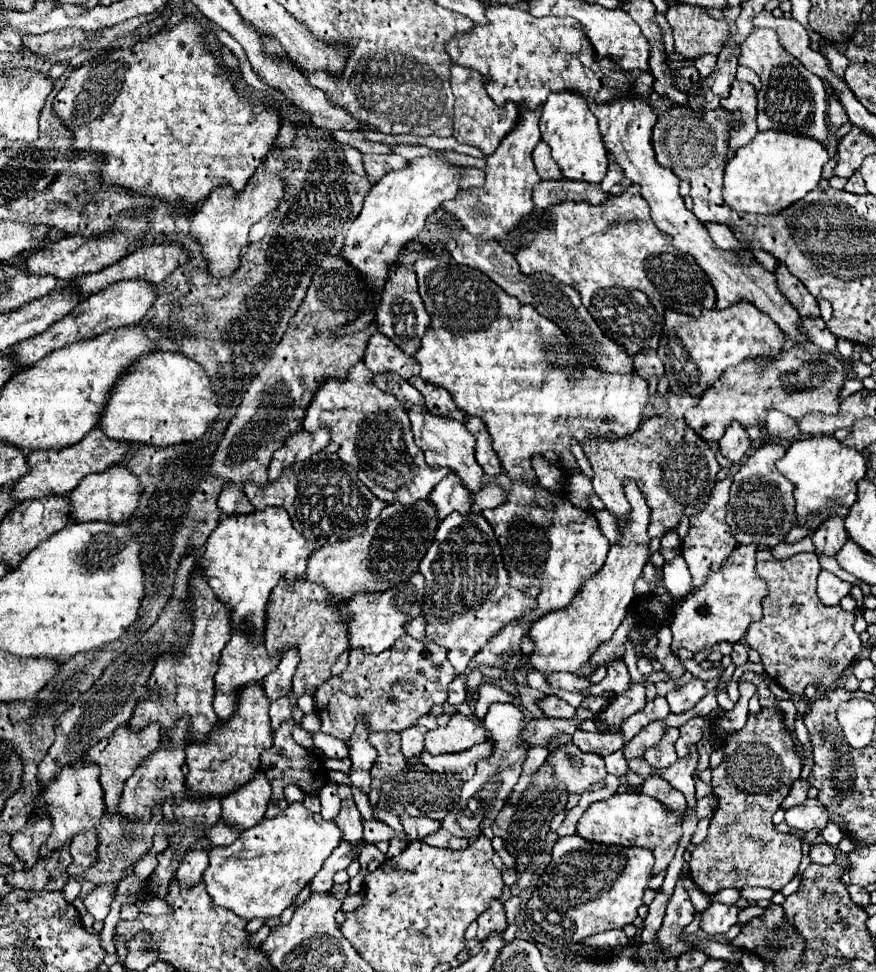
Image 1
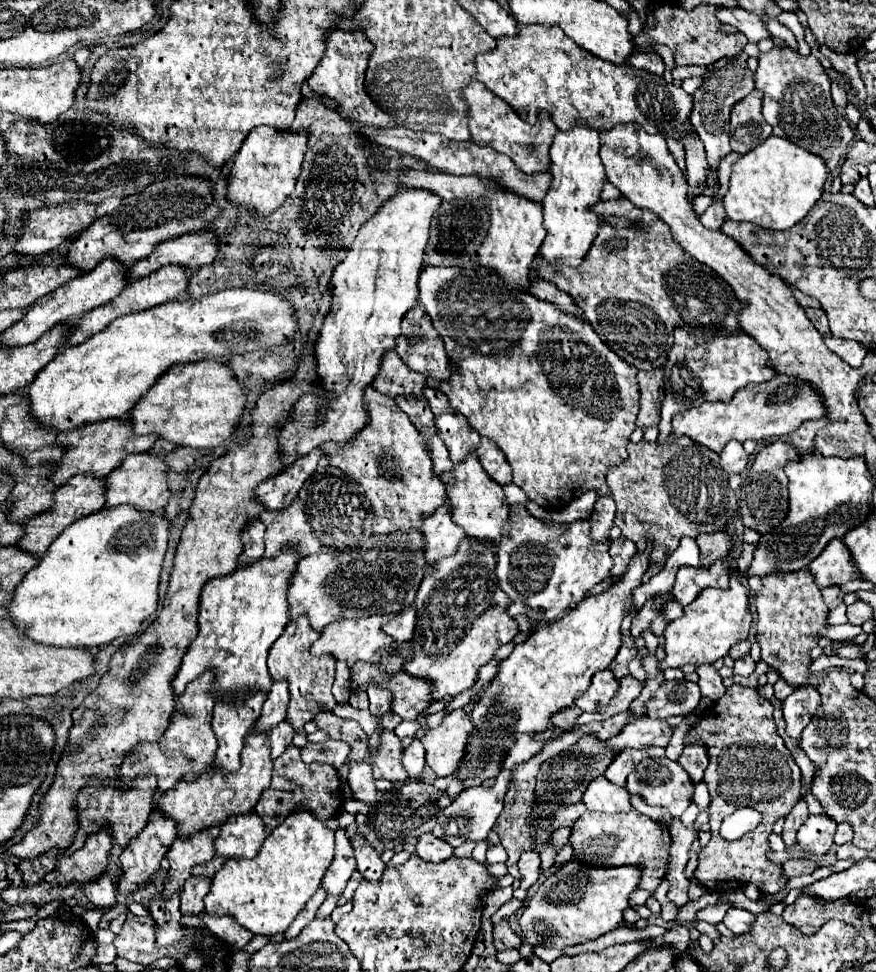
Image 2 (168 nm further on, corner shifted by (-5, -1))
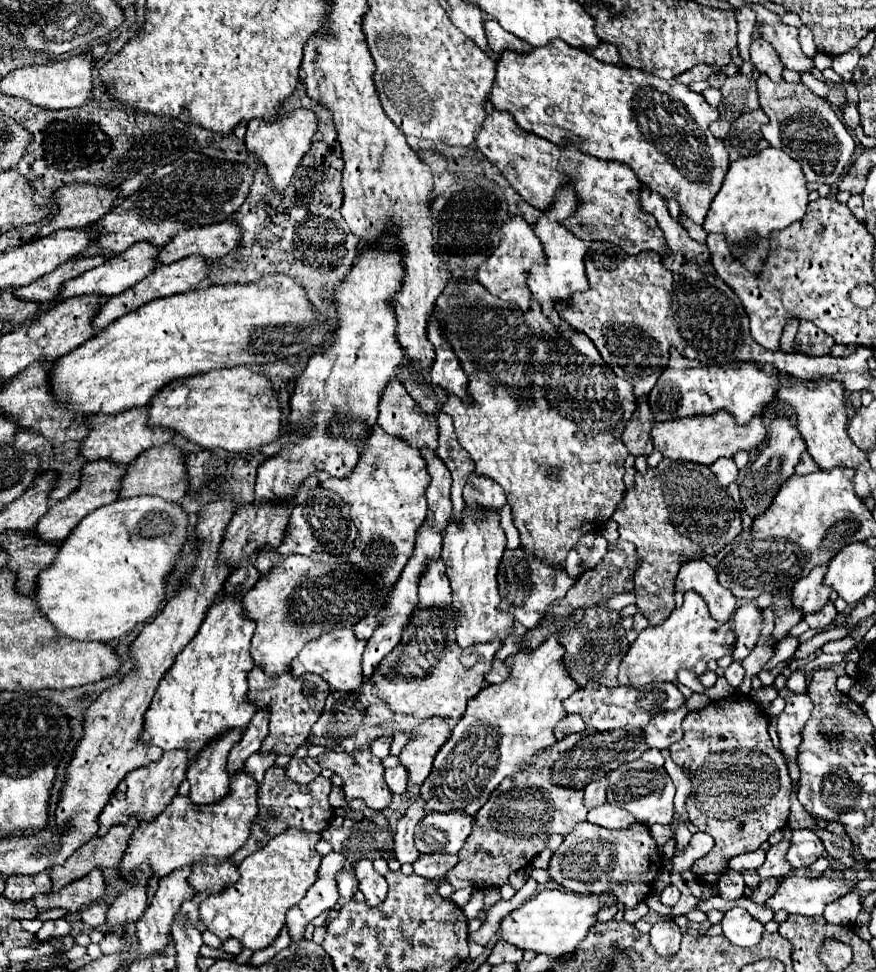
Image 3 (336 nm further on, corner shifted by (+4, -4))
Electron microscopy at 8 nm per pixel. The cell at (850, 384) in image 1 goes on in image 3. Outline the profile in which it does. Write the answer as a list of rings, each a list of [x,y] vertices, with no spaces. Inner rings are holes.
[[[804,451],[802,457],[800,457],[800,463],[798,463],[798,467],[796,467],[796,473],[798,473],[798,475],[806,475],[806,473],[812,473],[812,471],[818,471],[818,469],[820,469],[820,467],[812,461],[810,453]]]

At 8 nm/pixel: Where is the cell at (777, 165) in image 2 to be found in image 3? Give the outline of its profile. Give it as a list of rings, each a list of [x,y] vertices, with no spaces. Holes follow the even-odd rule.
[[[766,147],[752,157],[736,159],[730,163],[724,185],[712,201],[702,227],[706,233],[726,235],[732,255],[742,259],[750,271],[758,271],[758,265],[762,265],[766,259],[764,255],[768,253],[768,243],[760,241],[774,229],[784,229],[804,217],[808,207],[806,183],[800,163],[788,157],[782,149]]]

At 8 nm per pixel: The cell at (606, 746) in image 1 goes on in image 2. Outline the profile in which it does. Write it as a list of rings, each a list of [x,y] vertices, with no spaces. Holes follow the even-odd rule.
[[[637,718],[629,722],[621,734],[609,738],[609,746],[613,750],[623,748],[651,748],[651,746],[667,746],[673,736],[673,728],[665,720],[651,720],[651,718]]]

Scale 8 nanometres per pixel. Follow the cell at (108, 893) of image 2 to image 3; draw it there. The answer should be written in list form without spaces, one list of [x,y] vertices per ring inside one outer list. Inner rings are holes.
[[[94,903],[94,905],[88,905],[80,911],[80,917],[86,925],[90,927],[102,927],[104,921],[106,921],[106,905],[104,903]]]

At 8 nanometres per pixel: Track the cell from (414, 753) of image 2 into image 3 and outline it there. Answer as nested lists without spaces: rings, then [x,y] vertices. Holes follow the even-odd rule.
[[[396,765],[392,769],[386,769],[384,779],[386,779],[392,793],[404,793],[406,783],[408,783],[408,769],[404,769],[404,765]]]

